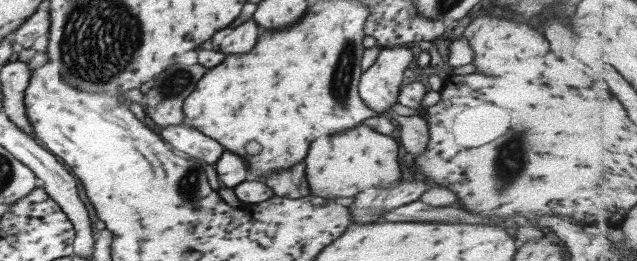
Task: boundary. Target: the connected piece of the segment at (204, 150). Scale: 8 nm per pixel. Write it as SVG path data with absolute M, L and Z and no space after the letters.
M186 117L177 126L163 127L159 135L166 143L170 143L177 153L195 157L208 165L216 163L225 150L219 141L191 126Z

